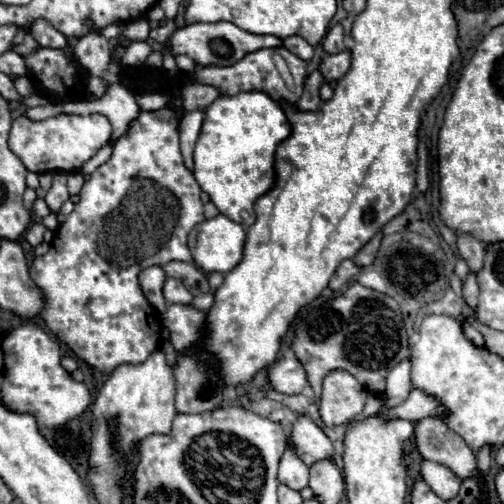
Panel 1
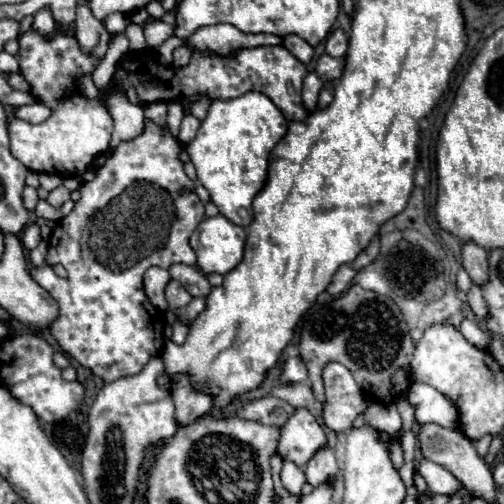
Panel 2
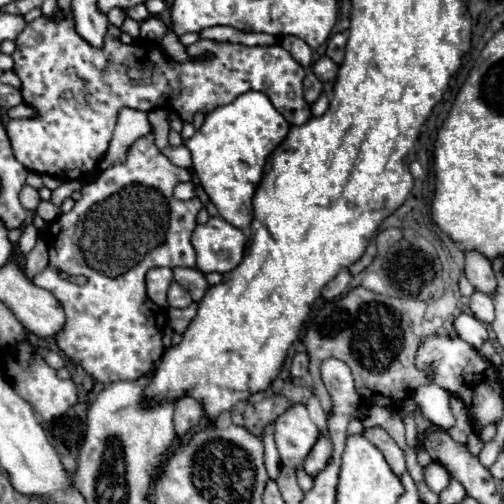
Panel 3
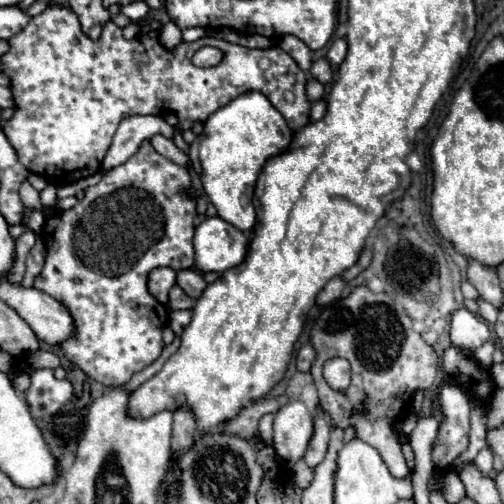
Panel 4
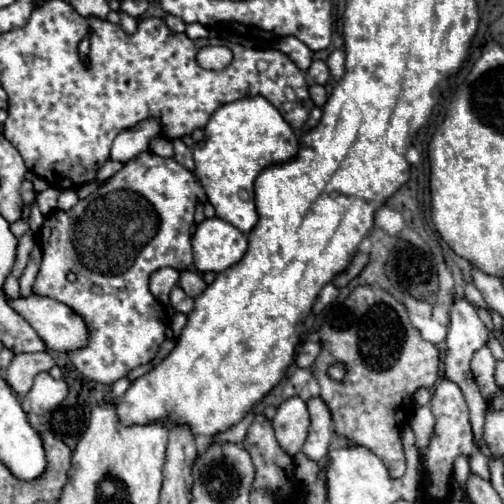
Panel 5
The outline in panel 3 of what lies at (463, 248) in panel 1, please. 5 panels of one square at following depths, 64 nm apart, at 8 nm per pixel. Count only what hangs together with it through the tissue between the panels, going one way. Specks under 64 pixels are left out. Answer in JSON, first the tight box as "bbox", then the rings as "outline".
{"bbox":[464,250,496,294],"outline":[[[468,250],[464,274],[474,284],[476,290],[480,290],[484,294],[492,294],[496,290],[496,278],[494,278],[492,266],[490,266],[490,260],[484,254],[480,254],[476,250]]]}

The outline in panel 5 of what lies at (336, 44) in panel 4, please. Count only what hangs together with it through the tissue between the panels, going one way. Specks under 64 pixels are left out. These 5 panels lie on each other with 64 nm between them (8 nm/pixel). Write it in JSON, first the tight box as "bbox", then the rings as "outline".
{"bbox":[326,48,344,80],"outline":[[[342,48],[332,50],[326,62],[328,62],[328,68],[330,68],[330,72],[332,72],[332,78],[334,78],[334,80],[340,80],[342,74],[344,74],[344,50],[342,50]]]}

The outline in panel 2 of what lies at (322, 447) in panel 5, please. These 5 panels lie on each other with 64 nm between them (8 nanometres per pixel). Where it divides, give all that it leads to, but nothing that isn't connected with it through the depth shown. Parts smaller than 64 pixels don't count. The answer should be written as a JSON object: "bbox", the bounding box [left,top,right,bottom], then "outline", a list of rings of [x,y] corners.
{"bbox":[304,448,340,488],"outline":[[[322,448],[318,450],[318,454],[306,464],[304,468],[308,482],[316,488],[320,484],[334,484],[334,478],[340,472],[340,466],[336,462],[334,450],[330,448]]]}

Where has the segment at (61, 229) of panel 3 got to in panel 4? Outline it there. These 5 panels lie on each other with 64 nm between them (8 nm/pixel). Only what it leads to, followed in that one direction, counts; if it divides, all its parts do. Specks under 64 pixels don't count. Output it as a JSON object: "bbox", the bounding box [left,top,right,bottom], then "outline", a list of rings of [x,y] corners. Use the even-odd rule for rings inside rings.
{"bbox":[34,140,196,386],"outline":[[[144,140],[138,152],[122,166],[104,172],[96,186],[84,190],[84,200],[66,212],[56,212],[46,220],[44,242],[46,242],[46,264],[42,274],[34,280],[34,288],[50,294],[62,302],[74,320],[72,338],[60,344],[64,356],[80,366],[92,380],[104,386],[126,384],[132,374],[150,366],[162,352],[162,328],[164,316],[160,314],[160,304],[150,296],[146,280],[150,270],[158,266],[168,268],[192,268],[194,266],[194,216],[196,198],[186,198],[184,192],[190,190],[190,172],[158,154],[150,140]],[[130,190],[132,200],[112,200],[118,192]]]}

